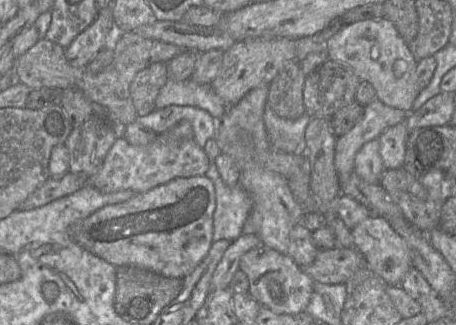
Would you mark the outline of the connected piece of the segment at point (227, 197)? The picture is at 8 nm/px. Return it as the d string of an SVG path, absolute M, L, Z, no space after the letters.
M210 159L205 173L215 187L216 207L213 213L213 242L233 242L242 232L244 223L252 210L252 197L240 184L228 186L224 183L214 159Z

